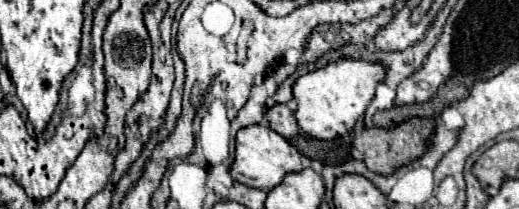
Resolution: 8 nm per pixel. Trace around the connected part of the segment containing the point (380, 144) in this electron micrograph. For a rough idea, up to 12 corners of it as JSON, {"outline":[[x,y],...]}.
{"outline":[[432,118],[354,128],[350,144],[388,176],[424,154]]}

